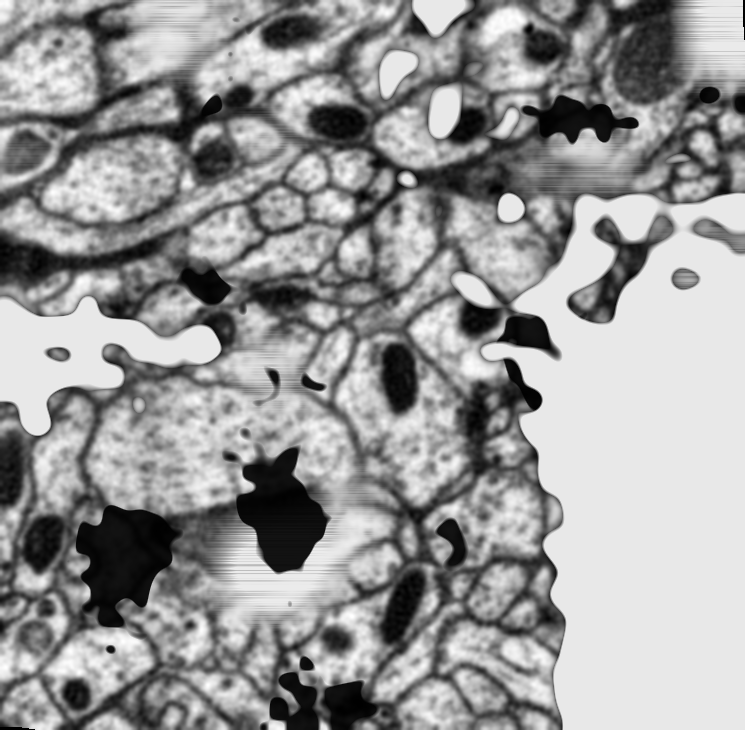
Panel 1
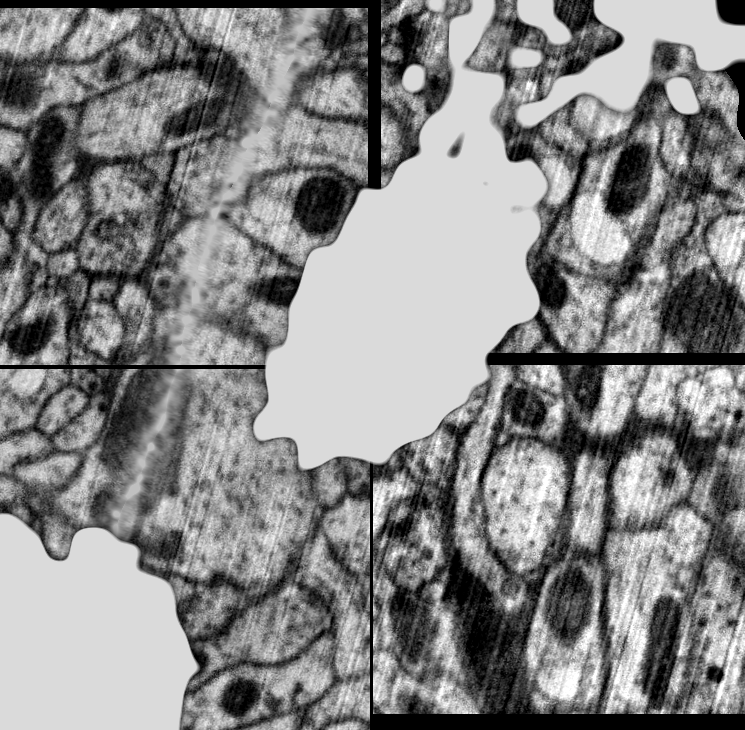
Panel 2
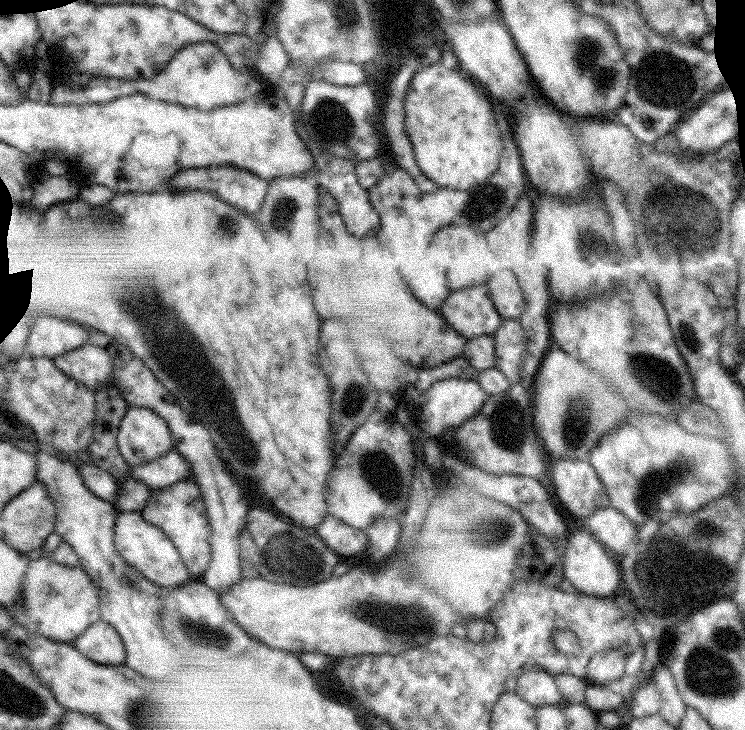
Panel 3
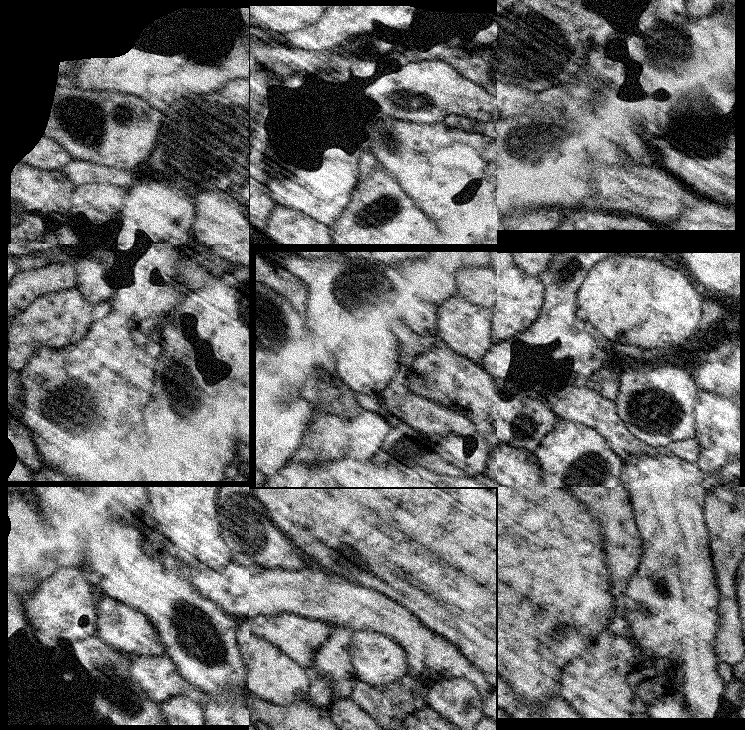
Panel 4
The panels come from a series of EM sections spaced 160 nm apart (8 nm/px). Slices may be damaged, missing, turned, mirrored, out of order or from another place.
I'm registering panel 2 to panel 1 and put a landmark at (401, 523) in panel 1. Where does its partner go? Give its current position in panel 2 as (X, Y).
(135, 297)

